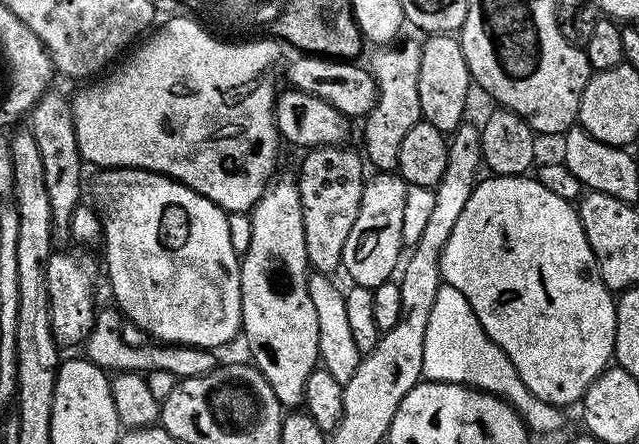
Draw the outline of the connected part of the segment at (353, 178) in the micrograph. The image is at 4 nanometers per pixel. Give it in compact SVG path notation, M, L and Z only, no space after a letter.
M347 145L310 148L299 167L297 182L305 231L305 253L308 264L314 270L316 267L319 273L334 272L334 267L342 264L345 241L353 230L353 221L357 221L357 209L361 209L365 159L358 150L350 151L349 148Z

